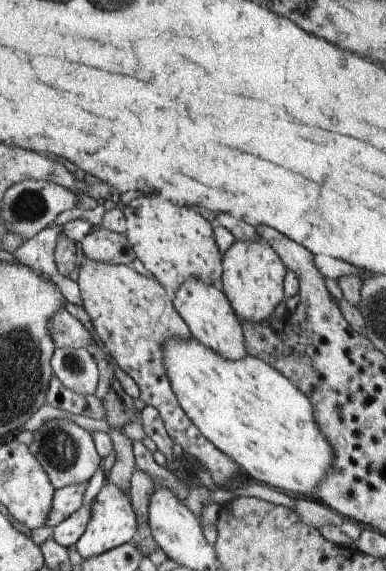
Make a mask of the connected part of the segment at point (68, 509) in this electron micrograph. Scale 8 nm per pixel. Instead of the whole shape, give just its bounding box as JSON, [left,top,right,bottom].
[47,484,88,528]

